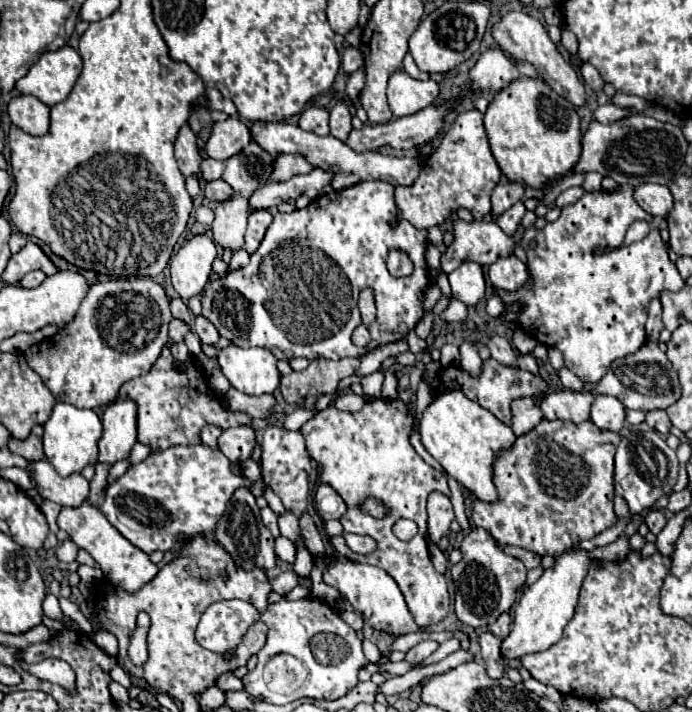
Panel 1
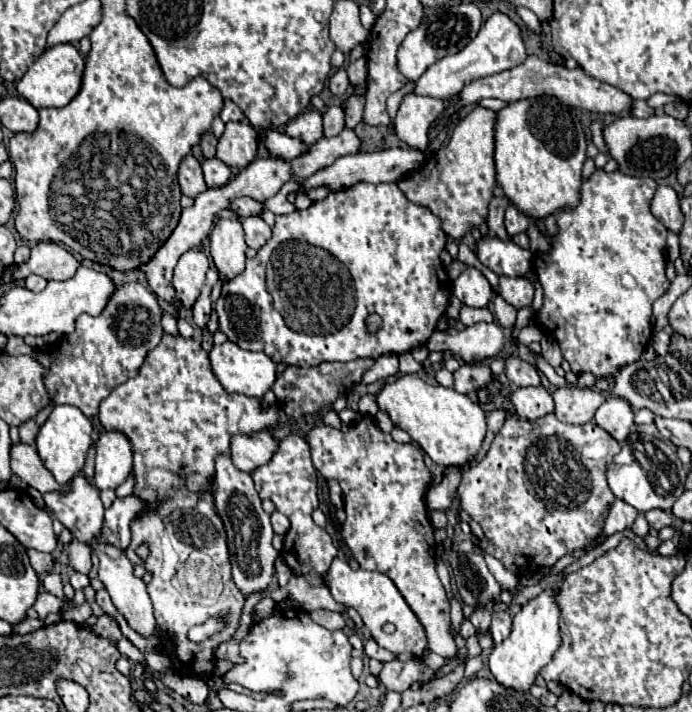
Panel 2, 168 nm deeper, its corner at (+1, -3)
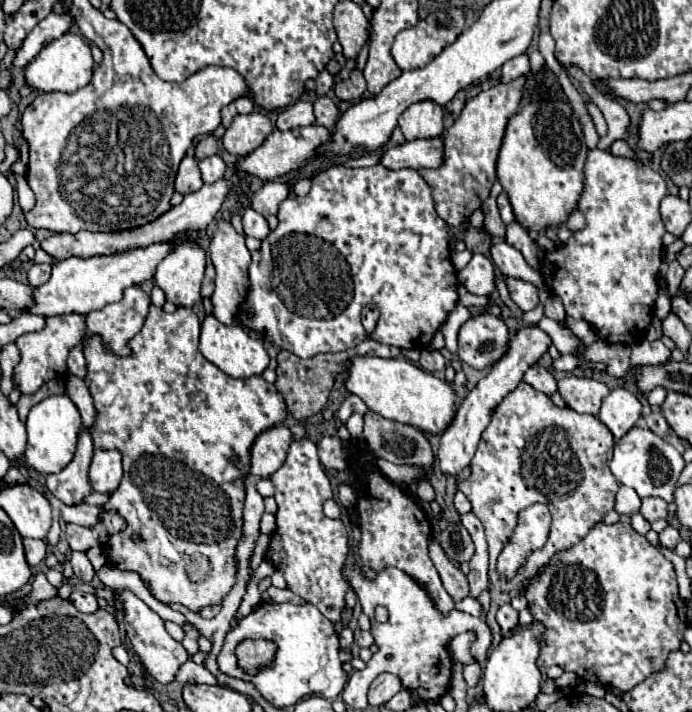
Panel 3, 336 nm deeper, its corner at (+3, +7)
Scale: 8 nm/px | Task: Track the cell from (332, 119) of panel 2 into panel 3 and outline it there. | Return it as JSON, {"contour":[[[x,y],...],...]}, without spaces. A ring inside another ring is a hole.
{"contour":[[[320,96],[314,102],[314,114],[316,114],[316,124],[332,128],[336,124],[340,112],[338,112],[338,106],[334,104],[334,100],[330,96]]]}

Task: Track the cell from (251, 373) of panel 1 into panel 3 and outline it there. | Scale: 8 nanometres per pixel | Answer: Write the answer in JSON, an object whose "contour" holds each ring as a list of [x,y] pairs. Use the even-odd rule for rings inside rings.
{"contour":[[[206,316],[206,320],[202,322],[200,352],[208,362],[212,362],[216,368],[220,368],[230,378],[260,376],[268,368],[268,362],[270,362],[262,340],[258,340],[256,336],[250,336],[240,326],[224,326],[214,316]]]}

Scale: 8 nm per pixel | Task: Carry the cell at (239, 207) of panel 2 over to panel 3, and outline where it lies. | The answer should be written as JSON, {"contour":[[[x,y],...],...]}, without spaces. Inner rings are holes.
{"contour":[[[270,180],[270,182],[264,182],[256,192],[252,192],[248,200],[256,212],[270,216],[278,212],[280,202],[288,198],[288,194],[290,194],[290,186],[286,184],[286,180]]]}

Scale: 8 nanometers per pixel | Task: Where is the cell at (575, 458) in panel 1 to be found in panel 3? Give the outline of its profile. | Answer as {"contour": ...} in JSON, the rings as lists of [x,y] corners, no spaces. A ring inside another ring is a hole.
{"contour":[[[520,382],[520,386],[496,406],[470,462],[472,474],[458,482],[458,490],[466,494],[472,512],[486,530],[492,586],[500,592],[522,588],[526,576],[534,576],[554,554],[574,546],[594,524],[602,522],[604,514],[614,508],[618,490],[618,482],[608,470],[614,444],[612,432],[596,416],[558,408],[546,394],[532,390],[526,382]],[[536,502],[546,504],[552,514],[546,546],[532,552],[512,580],[504,580],[496,570],[496,560],[512,542],[518,514]]]}

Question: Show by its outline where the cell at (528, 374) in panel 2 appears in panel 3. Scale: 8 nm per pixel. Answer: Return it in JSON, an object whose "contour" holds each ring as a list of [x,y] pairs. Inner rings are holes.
{"contour":[[[530,366],[524,374],[524,382],[530,384],[532,388],[536,388],[538,392],[544,392],[544,394],[552,394],[556,392],[556,380],[554,376],[542,368],[542,366]]]}

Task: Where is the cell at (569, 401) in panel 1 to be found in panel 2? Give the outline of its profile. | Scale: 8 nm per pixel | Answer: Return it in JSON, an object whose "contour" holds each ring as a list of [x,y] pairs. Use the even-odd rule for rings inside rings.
{"contour":[[[564,386],[558,388],[554,394],[556,402],[556,418],[570,422],[570,424],[586,424],[594,418],[594,412],[598,406],[606,400],[600,390],[594,388],[576,388],[576,386]]]}

